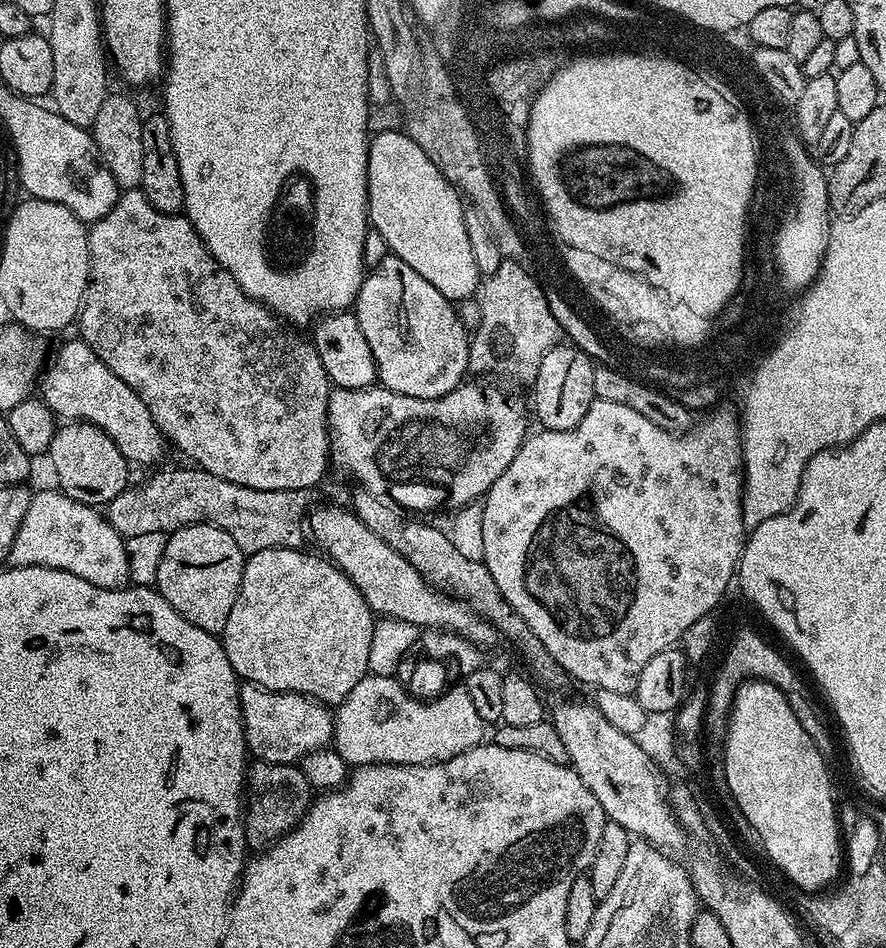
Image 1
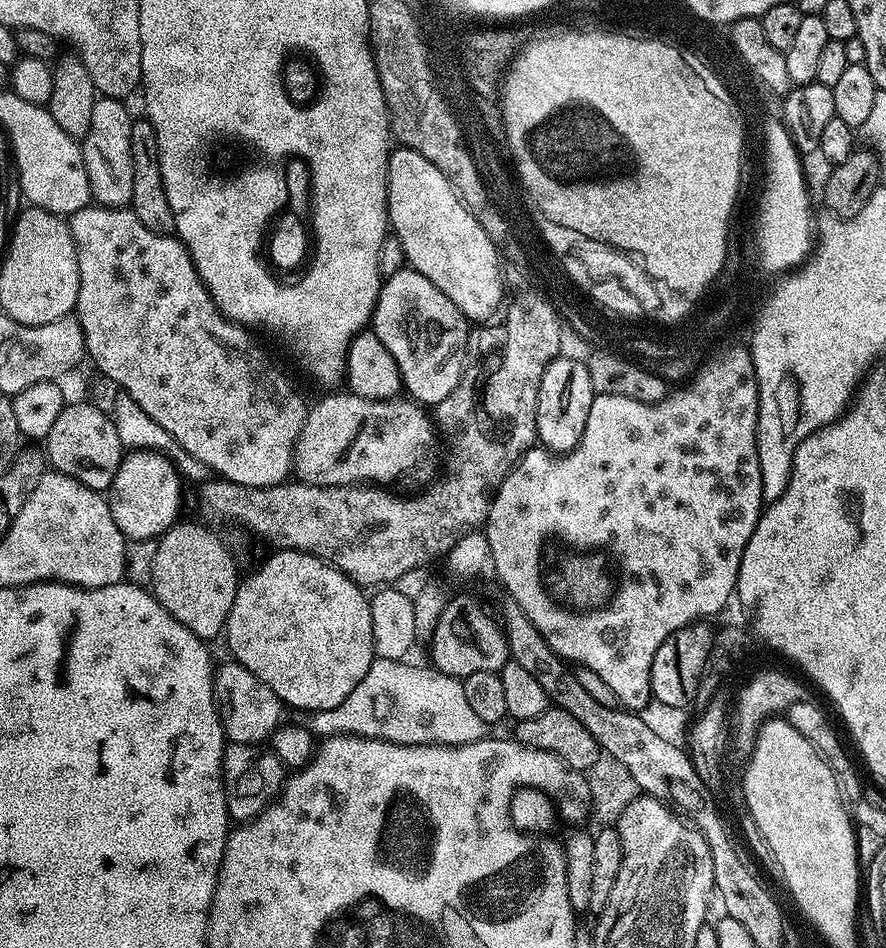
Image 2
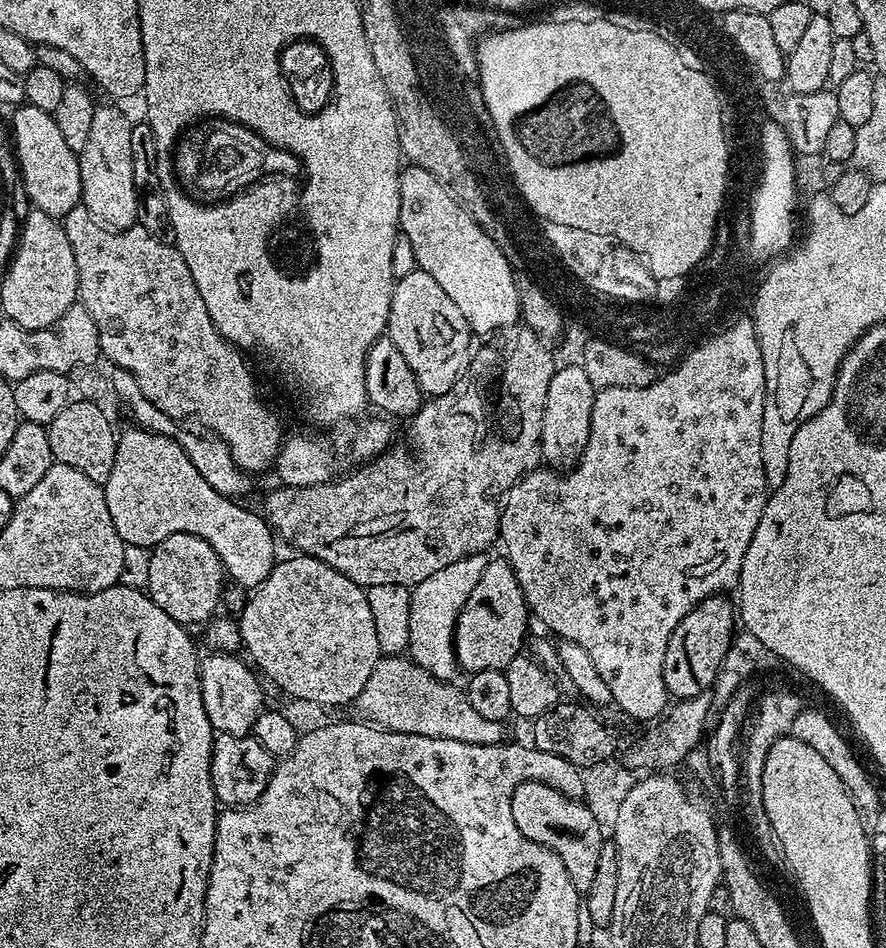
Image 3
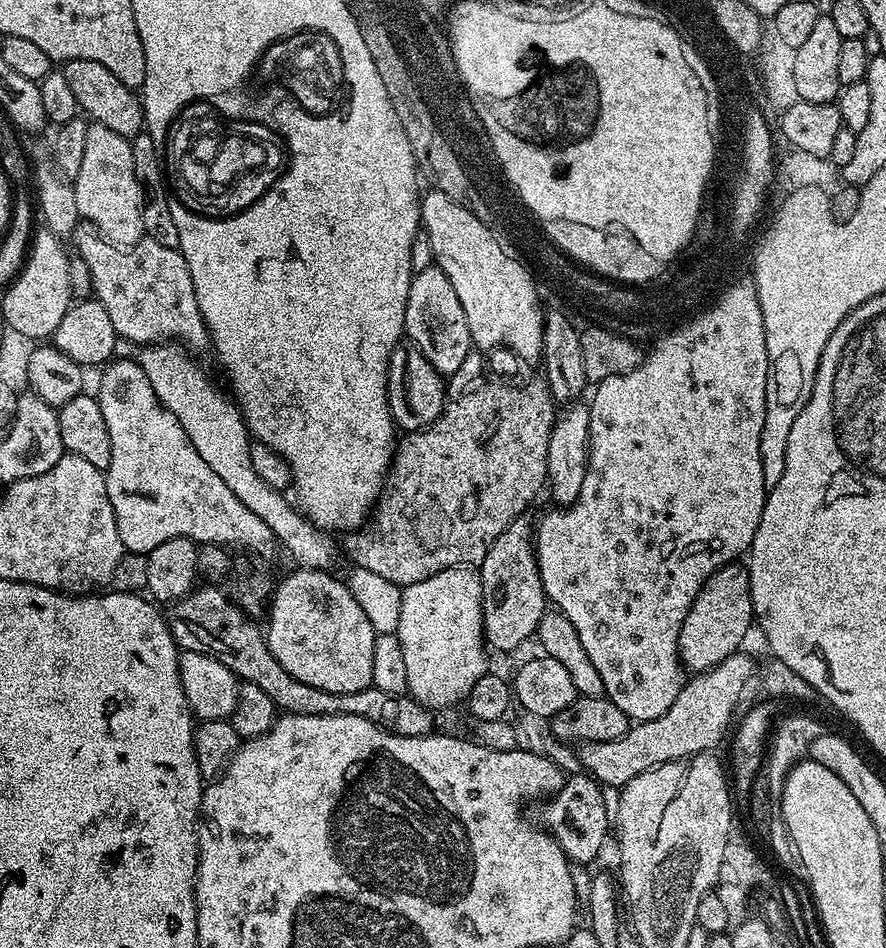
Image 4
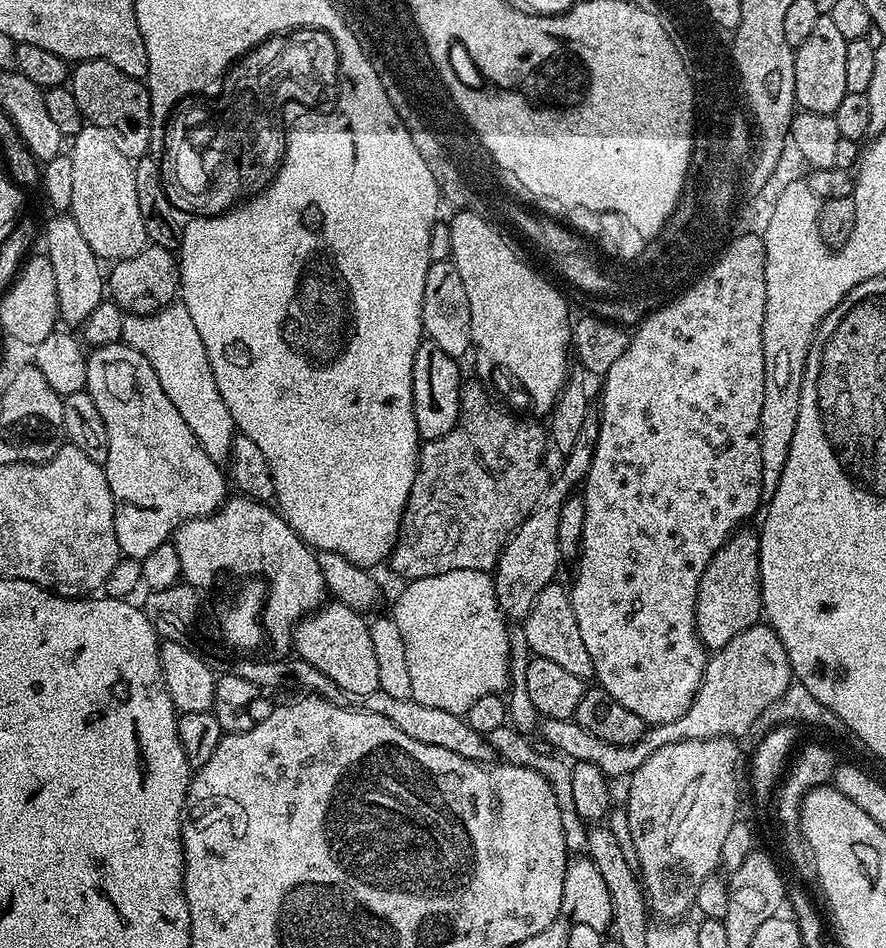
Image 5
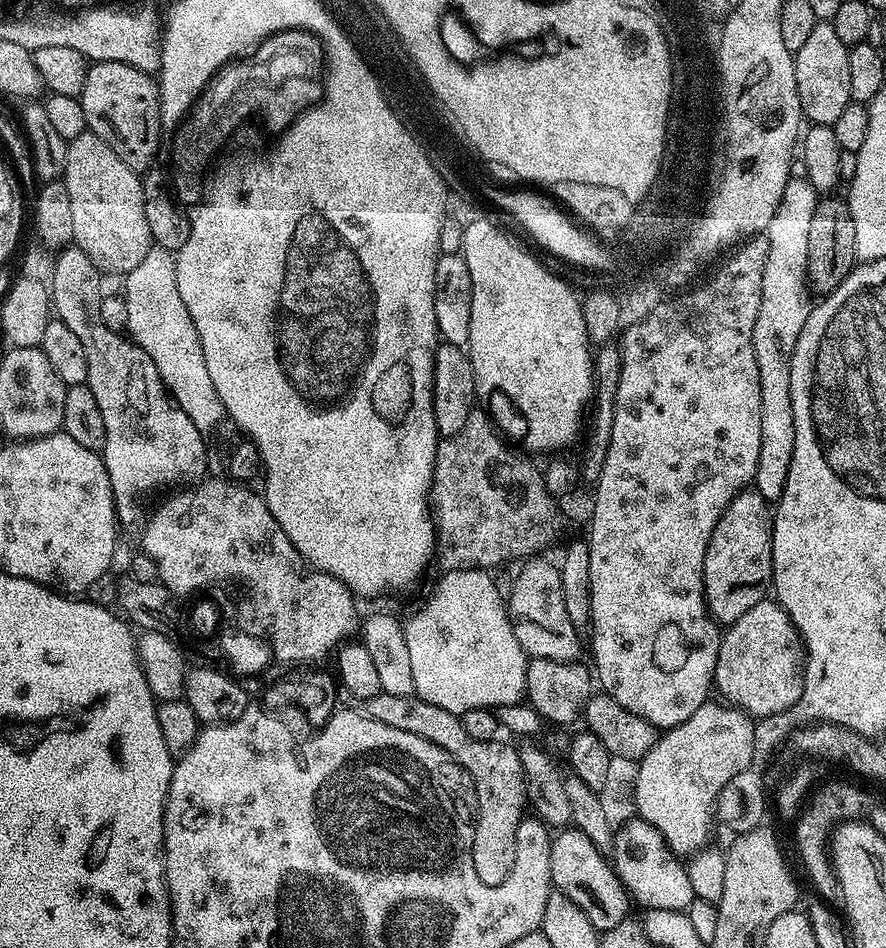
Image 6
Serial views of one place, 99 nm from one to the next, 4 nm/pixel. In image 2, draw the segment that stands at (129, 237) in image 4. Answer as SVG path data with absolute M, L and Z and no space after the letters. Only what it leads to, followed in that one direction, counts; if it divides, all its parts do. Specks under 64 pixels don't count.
M100 98L90 118L90 130L82 137L86 174L97 205L123 208L131 205L134 194L134 158L132 157L132 125L134 116L128 113L123 99Z

